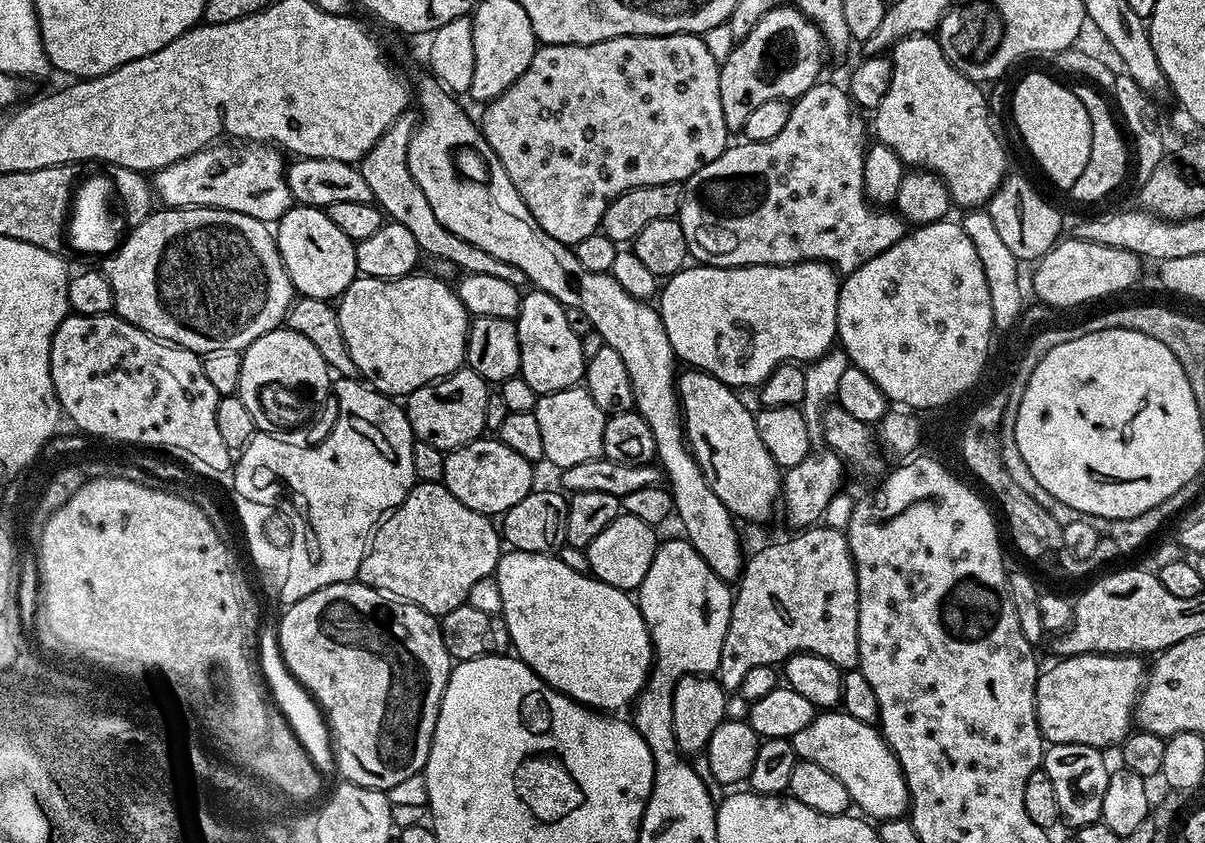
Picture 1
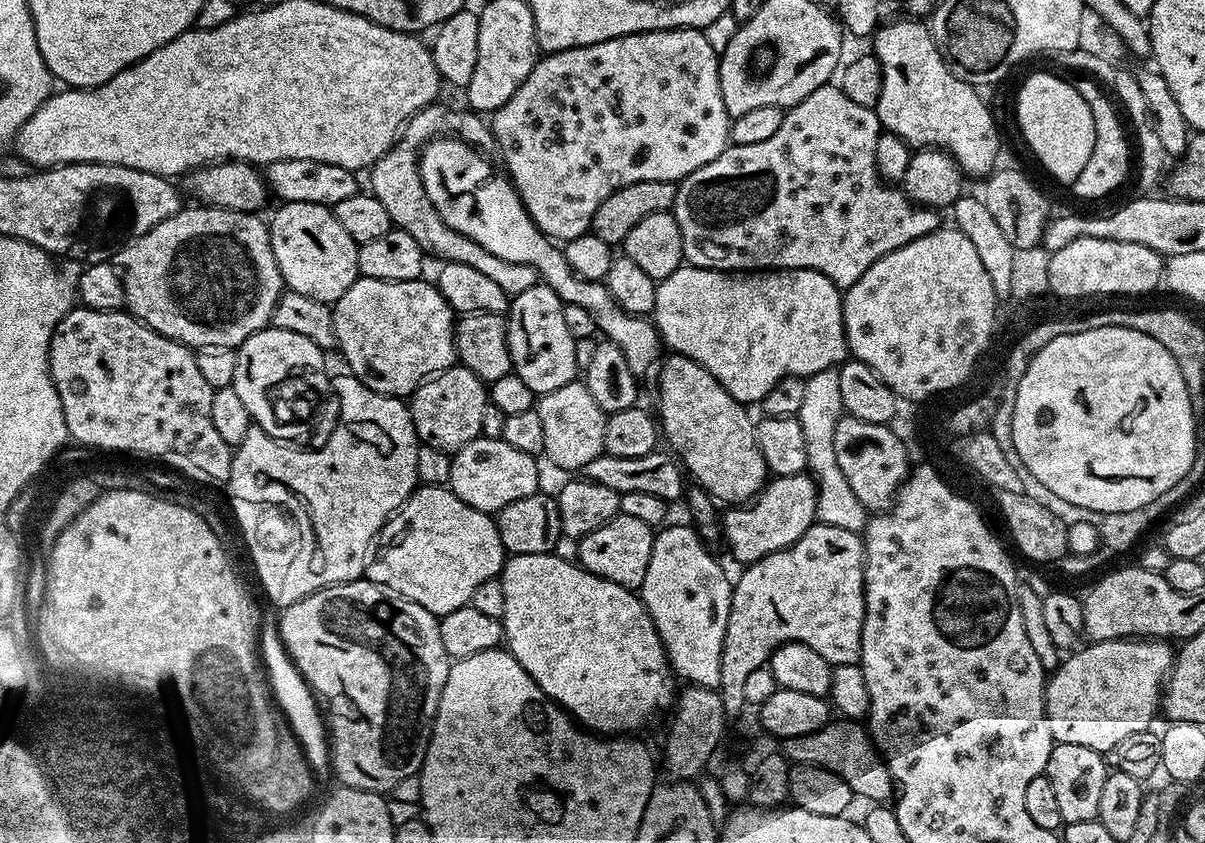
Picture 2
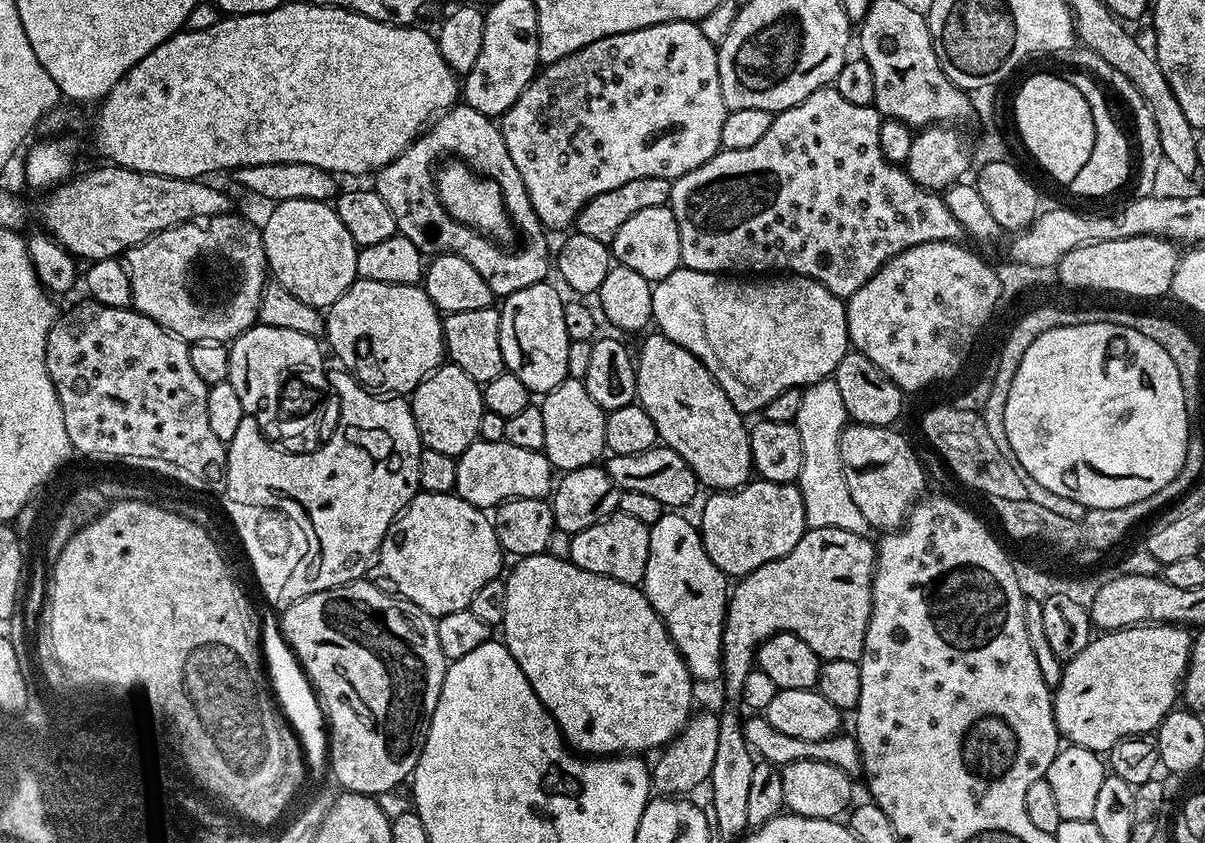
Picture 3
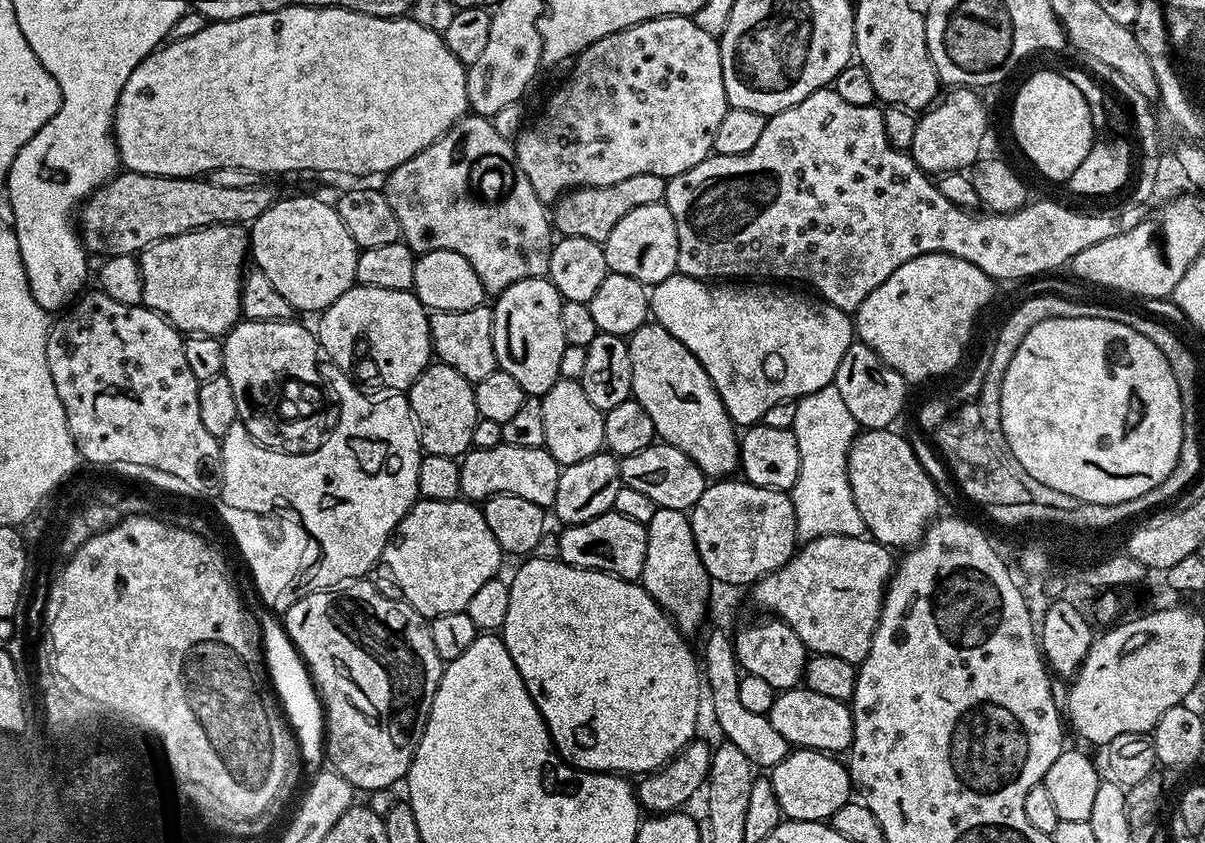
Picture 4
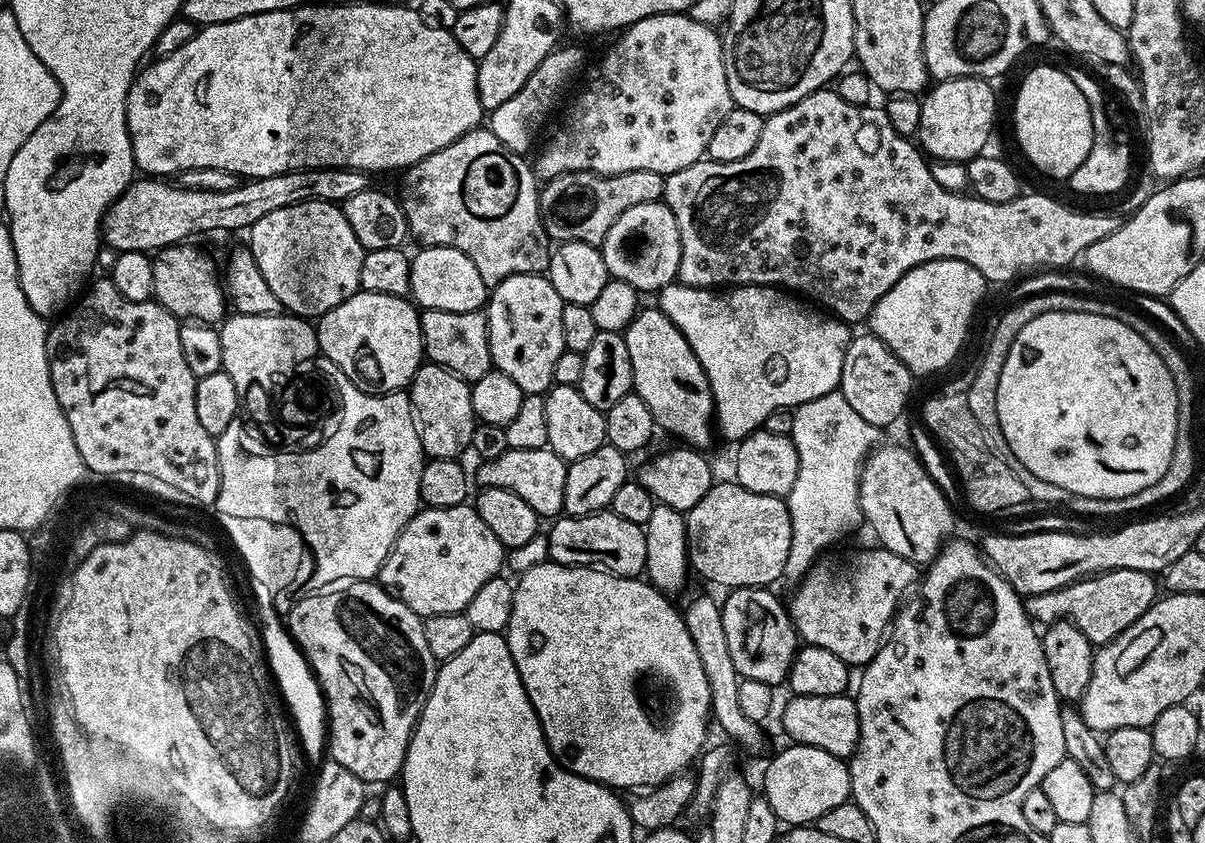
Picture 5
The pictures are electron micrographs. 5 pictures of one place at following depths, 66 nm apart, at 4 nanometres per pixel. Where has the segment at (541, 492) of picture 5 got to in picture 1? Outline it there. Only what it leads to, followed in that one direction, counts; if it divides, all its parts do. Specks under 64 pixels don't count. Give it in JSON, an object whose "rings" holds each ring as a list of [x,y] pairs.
{"rings":[[[481,438],[472,440],[461,448],[454,448],[445,455],[442,483],[450,490],[450,494],[454,494],[454,498],[458,498],[458,502],[462,502],[462,506],[470,506],[470,510],[480,512],[489,518],[496,518],[508,512],[510,506],[522,502],[522,498],[526,498],[526,494],[534,491],[532,468],[534,468],[533,461],[522,458],[522,454],[510,450],[510,446],[503,444],[499,438]]]}

